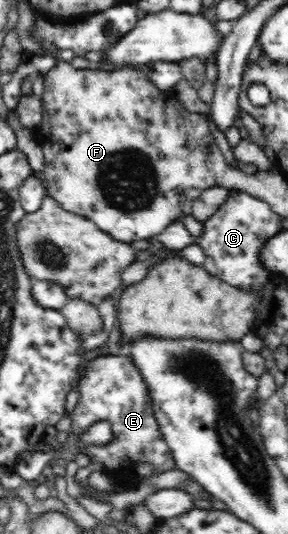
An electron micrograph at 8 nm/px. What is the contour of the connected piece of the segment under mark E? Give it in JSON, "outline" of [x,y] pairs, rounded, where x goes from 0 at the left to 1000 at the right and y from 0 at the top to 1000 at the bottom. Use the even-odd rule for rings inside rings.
{"outline":[[[361,661],[361,669],[326,670],[285,689],[253,727],[274,736],[271,755],[247,777],[247,807],[264,818],[281,818],[333,788],[375,788],[389,798],[389,826],[368,833],[313,833],[299,852],[313,856],[313,865],[354,869],[358,888],[385,895],[396,906],[444,904],[451,914],[472,914],[486,901],[465,884],[493,867],[528,869],[556,884],[615,875],[594,843],[559,815],[507,719],[472,691],[458,667]]]}

